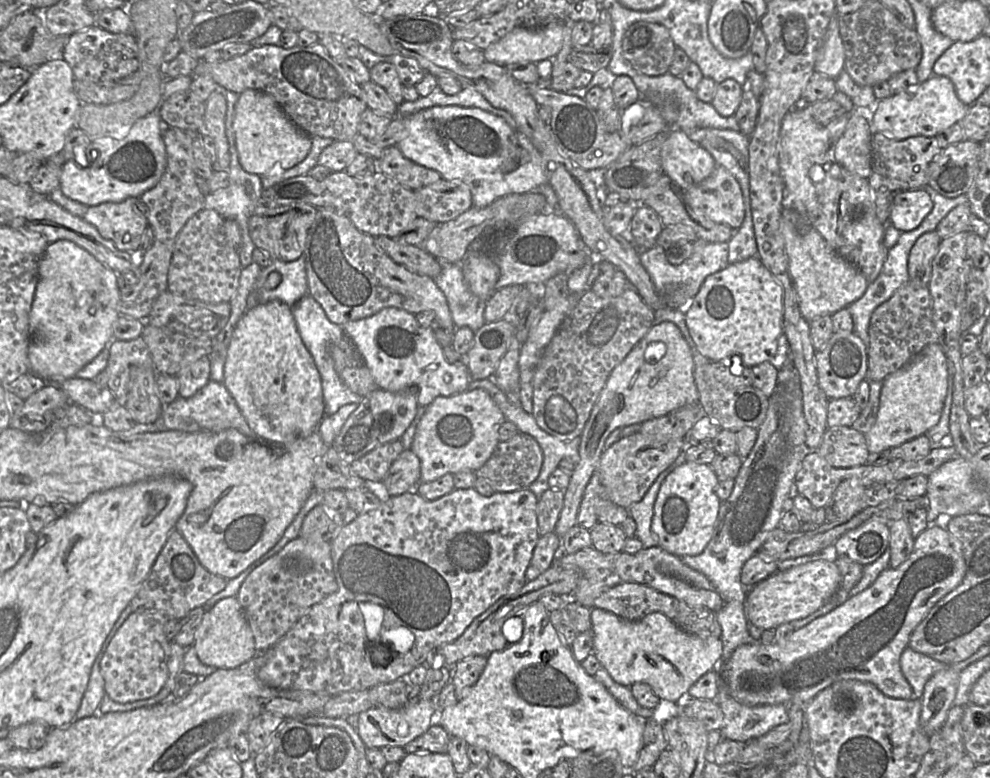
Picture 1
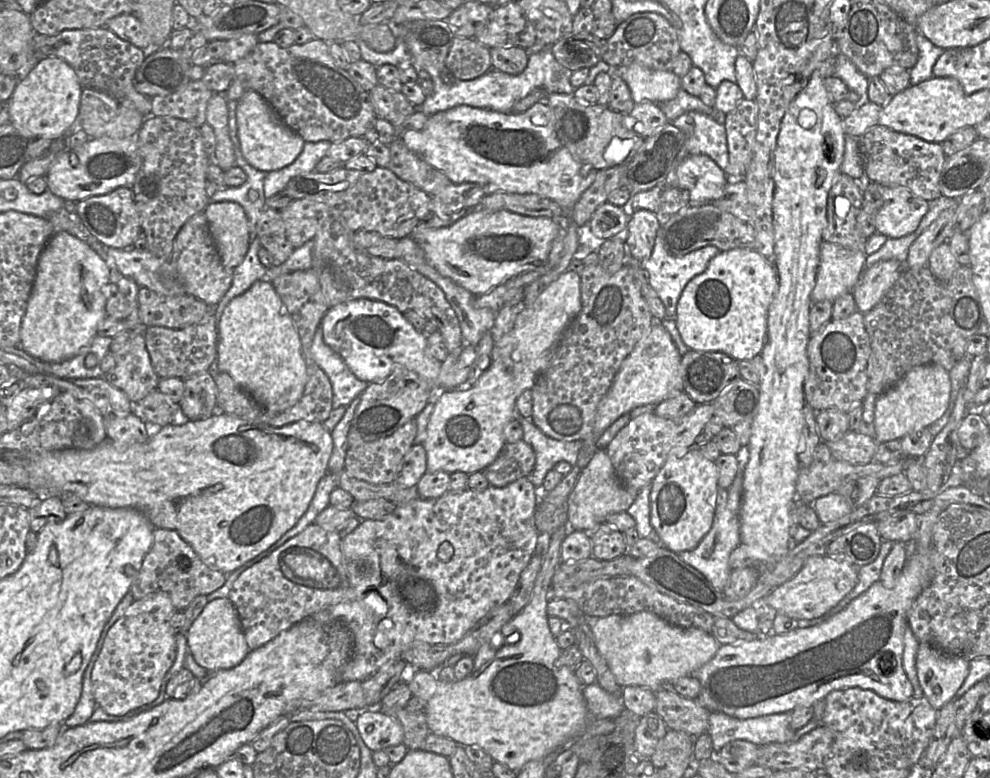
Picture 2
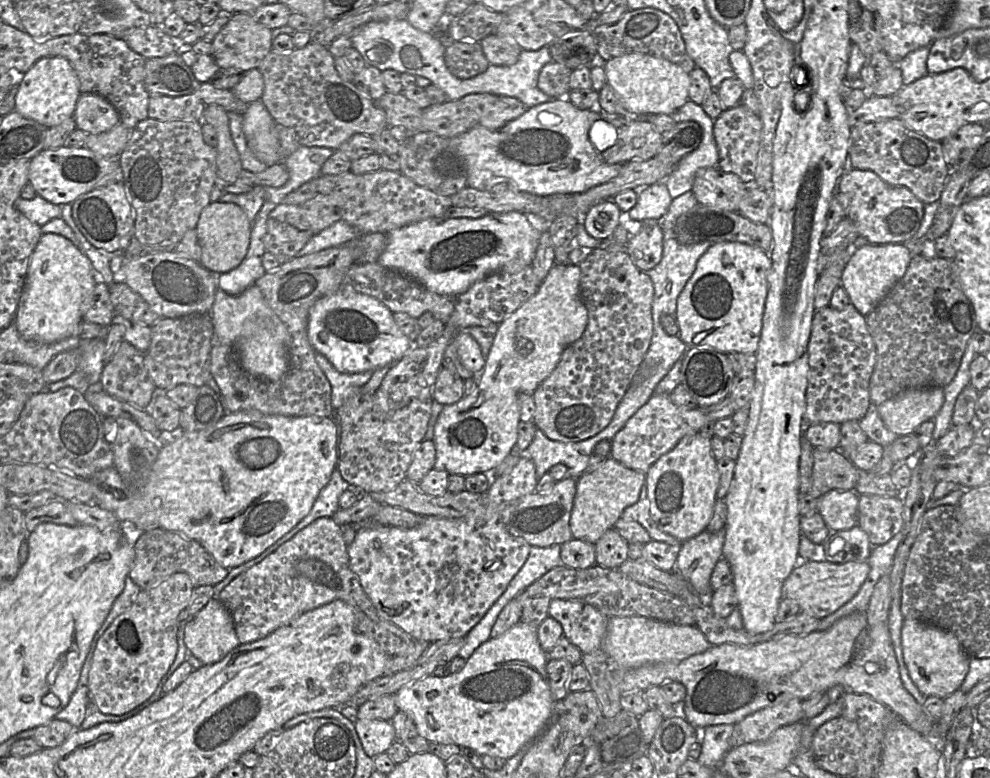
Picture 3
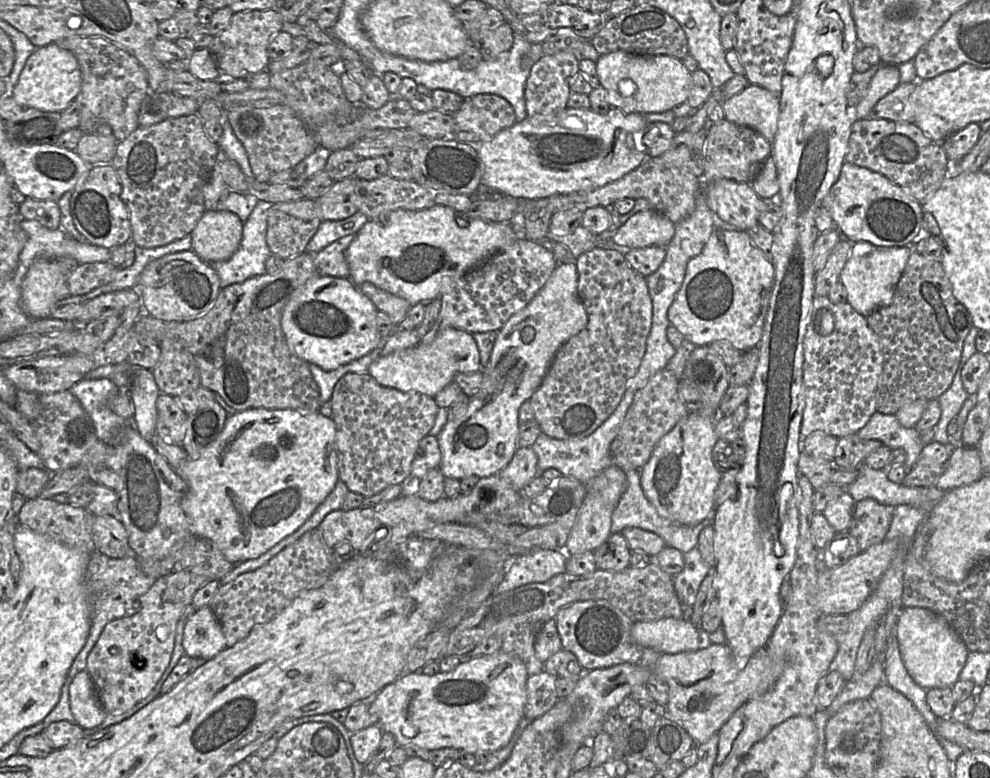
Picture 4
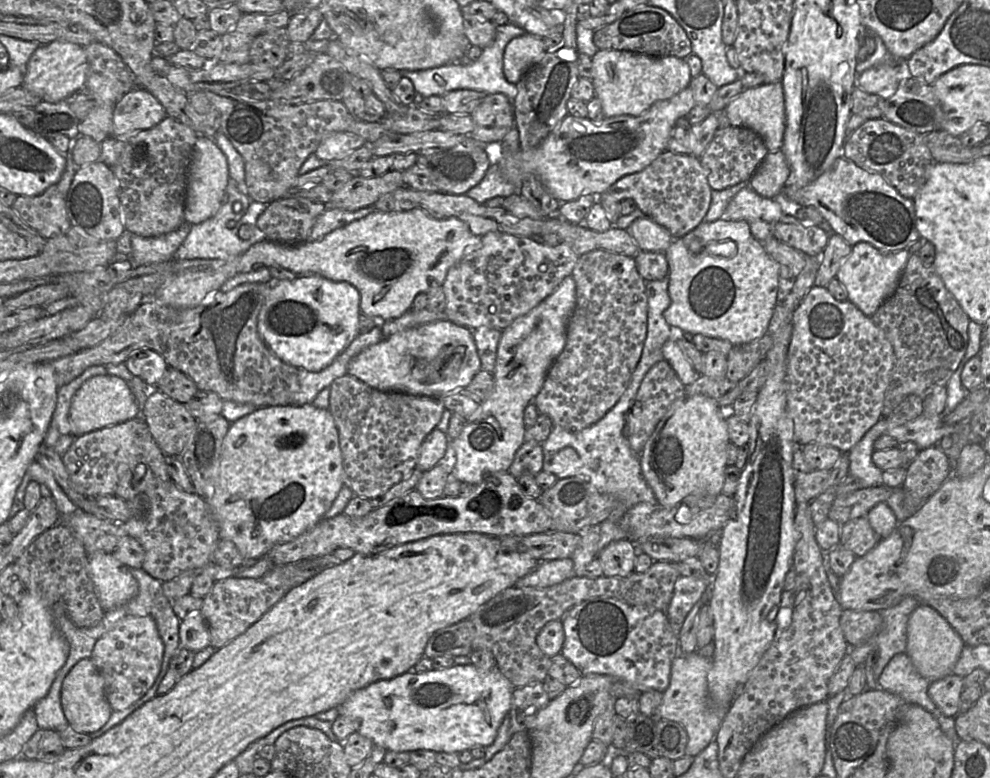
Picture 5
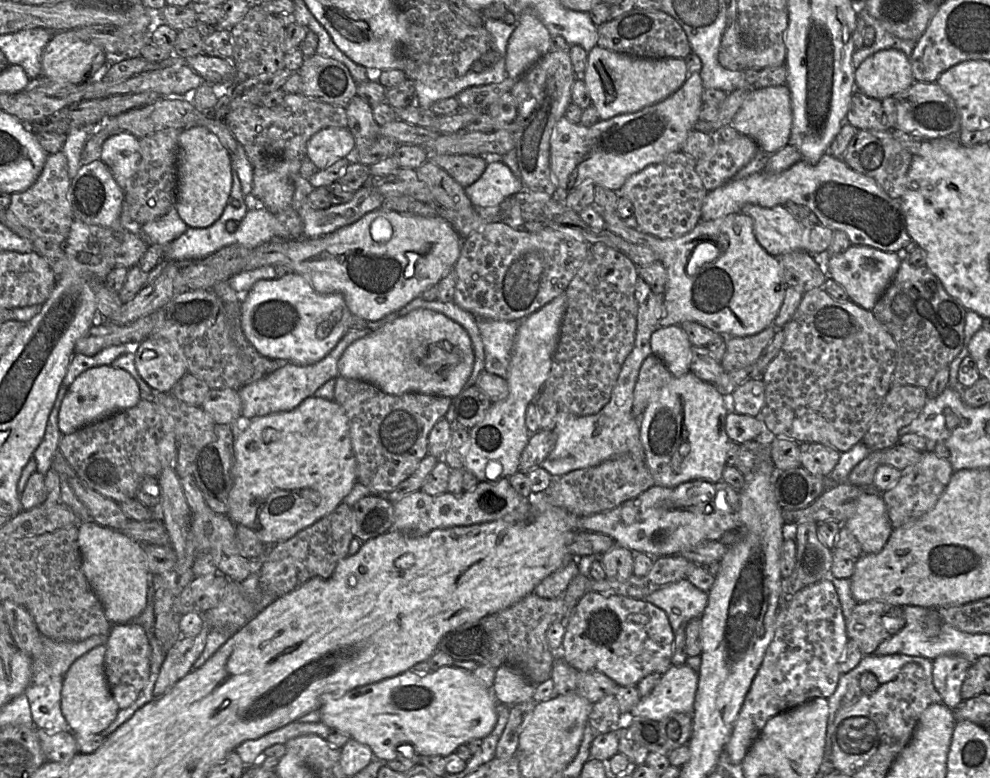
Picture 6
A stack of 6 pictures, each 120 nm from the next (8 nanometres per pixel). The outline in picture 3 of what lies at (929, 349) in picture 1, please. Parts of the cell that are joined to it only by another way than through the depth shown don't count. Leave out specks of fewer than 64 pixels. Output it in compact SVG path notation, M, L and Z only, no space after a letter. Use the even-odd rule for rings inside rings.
M941 387L912 388L886 400L877 409L884 425L901 436L934 419L944 400L944 389Z

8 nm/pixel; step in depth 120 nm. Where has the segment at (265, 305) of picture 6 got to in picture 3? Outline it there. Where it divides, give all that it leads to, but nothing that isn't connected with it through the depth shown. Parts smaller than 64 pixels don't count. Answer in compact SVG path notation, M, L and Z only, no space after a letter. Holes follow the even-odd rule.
M344 283L311 307L307 334L315 351L324 355L341 373L374 371L394 364L414 345L398 328L387 306Z

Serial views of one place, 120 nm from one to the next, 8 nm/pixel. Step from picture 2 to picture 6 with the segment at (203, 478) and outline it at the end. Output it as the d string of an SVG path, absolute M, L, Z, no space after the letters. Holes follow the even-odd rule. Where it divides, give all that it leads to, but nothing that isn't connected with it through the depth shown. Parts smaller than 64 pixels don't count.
M310 396L291 411L277 412L251 419L250 422L244 425L235 435L232 476L233 485L228 498L228 517L232 522L234 522L235 525L243 525L252 529L258 538L267 546L273 546L277 543L289 540L298 532L308 528L319 519L334 511L351 492L357 482L357 460L351 443L348 418L344 409L334 400Z

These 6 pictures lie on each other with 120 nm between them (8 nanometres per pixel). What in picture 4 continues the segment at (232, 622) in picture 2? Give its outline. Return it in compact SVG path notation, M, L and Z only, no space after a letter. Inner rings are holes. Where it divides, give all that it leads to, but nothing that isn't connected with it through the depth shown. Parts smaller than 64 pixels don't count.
M209 605L196 610L187 620L182 645L185 654L206 661L227 647L221 624Z

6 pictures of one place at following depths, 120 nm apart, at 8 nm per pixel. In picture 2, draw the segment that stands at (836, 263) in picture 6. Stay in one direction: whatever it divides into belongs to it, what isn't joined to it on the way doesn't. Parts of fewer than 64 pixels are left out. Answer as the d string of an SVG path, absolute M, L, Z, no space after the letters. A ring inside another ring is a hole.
M890 259L865 269L851 291L857 310L867 313L873 309L900 278L904 267L900 261Z

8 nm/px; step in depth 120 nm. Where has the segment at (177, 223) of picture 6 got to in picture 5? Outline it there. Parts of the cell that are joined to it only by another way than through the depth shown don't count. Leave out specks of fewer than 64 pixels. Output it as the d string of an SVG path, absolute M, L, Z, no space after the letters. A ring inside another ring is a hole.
M184 222L176 230L156 237L131 235L130 259L135 266L144 266L168 261L190 233L191 225Z

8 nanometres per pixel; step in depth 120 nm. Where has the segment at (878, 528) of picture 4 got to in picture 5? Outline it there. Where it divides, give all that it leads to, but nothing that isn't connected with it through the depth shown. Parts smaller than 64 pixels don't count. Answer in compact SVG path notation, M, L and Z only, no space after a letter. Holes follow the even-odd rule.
M866 515L841 525L839 544L852 551L856 557L865 555L880 540L881 537L872 528Z

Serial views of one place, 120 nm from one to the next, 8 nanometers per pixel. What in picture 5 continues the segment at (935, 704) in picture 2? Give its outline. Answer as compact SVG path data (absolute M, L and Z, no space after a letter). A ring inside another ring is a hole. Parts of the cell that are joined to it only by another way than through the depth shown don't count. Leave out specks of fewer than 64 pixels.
M920 603L910 614L907 623L906 654L917 672L929 682L953 673L965 643L949 622L933 607Z

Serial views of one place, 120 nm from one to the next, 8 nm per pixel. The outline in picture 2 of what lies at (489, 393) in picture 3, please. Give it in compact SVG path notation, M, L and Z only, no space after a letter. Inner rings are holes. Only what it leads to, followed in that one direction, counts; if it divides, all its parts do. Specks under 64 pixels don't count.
M577 272L561 273L531 305L520 311L511 330L495 342L491 364L473 386L465 382L457 389L441 390L435 396L434 410L429 418L426 438L422 443L427 454L428 473L445 471L449 474L463 472L470 475L481 472L497 458L506 443L504 430L517 416L518 396L525 390L531 390L537 378L549 367L564 331L581 312L580 281Z

